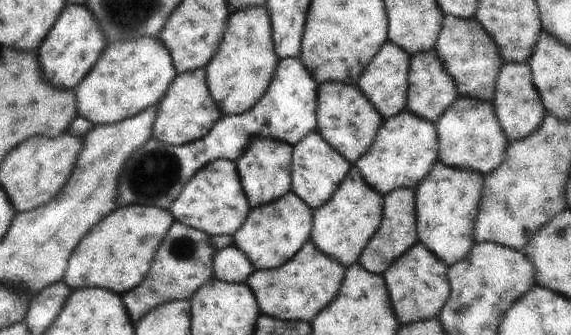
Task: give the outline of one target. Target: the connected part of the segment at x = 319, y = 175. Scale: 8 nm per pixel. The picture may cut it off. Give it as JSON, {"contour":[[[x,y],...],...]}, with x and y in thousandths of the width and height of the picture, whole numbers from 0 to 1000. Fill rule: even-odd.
{"contour":[[[559,391],[536,403],[513,439],[511,573],[536,609],[559,624],[581,591],[587,567],[611,516],[611,499],[615,493],[604,481],[604,469],[588,442],[580,439]]]}

